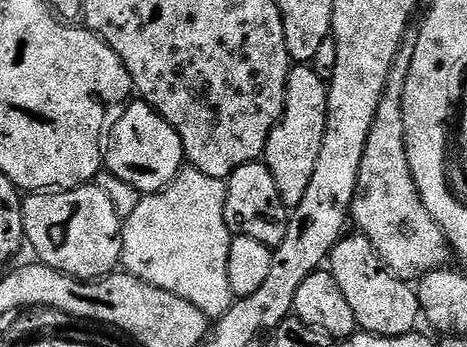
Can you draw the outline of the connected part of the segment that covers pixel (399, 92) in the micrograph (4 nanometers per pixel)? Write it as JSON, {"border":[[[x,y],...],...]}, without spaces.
{"border":[[[416,33],[406,34],[401,42],[399,52],[395,56],[395,64],[387,78],[387,88],[383,92],[383,100],[379,102],[379,112],[375,112],[375,124],[371,124],[371,136],[367,136],[367,148],[363,150],[363,164],[359,166],[357,191],[353,197],[351,211],[352,221],[357,222],[356,229],[365,235],[381,257],[385,267],[397,278],[413,284],[425,278],[431,272],[444,270],[450,265],[451,247],[440,228],[435,224],[431,212],[423,208],[423,200],[419,196],[419,188],[415,188],[415,176],[411,176],[411,164],[407,164],[407,148],[405,147],[405,129],[403,128],[403,88],[407,88],[407,72],[411,72],[411,56],[415,56]]]}

